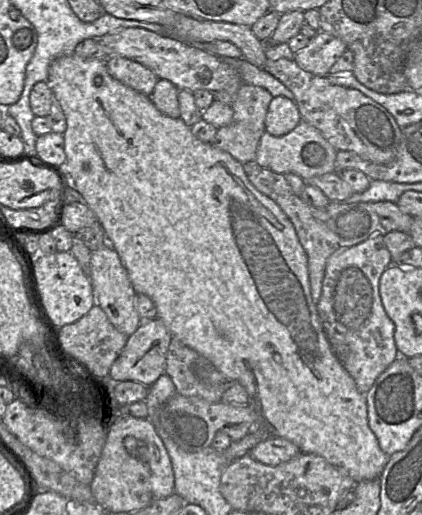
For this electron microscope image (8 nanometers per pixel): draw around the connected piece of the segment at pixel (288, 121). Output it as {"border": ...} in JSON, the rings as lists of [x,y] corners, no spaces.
{"border":[[[283,96],[273,97],[265,117],[265,132],[281,137],[292,131],[301,121],[297,104]]]}

